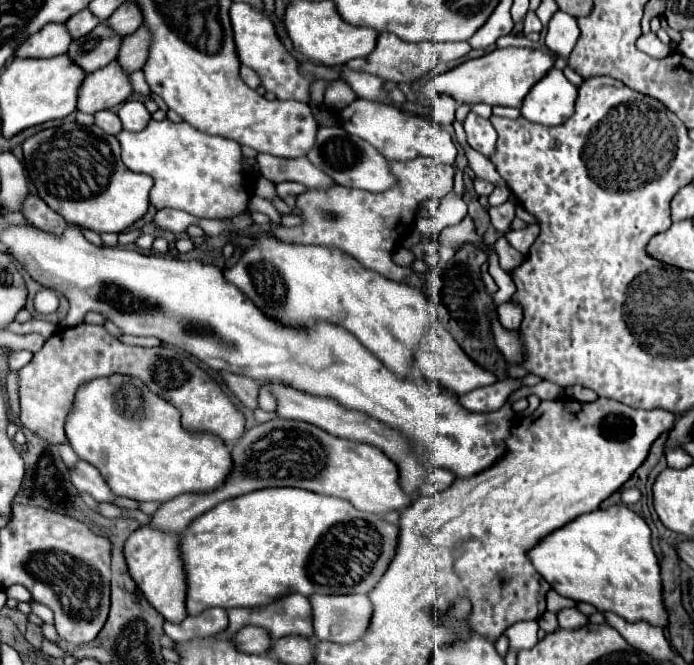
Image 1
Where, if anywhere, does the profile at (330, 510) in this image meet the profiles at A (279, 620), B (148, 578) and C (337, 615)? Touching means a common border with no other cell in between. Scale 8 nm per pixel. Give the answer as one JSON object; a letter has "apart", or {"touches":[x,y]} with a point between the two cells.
{"A":{"touches":[270,602]},"B":{"touches":[184,575]},"C":{"touches":[337,594]}}

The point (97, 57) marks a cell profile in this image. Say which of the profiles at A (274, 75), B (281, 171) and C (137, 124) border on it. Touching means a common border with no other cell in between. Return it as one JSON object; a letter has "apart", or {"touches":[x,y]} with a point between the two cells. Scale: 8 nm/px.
{"A":"apart","B":"apart","C":"apart"}

